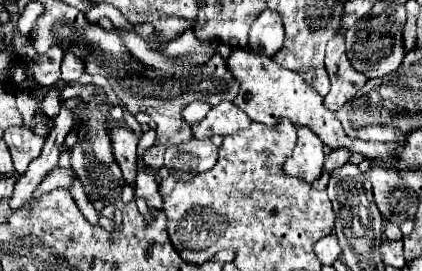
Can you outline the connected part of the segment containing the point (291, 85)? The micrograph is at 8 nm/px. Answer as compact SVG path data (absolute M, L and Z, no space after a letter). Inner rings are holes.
M234 47L232 55L228 57L228 69L240 81L240 93L234 99L234 105L238 109L242 109L252 121L272 127L272 125L280 123L282 119L288 119L288 121L292 121L292 125L296 125L296 129L300 129L300 127L312 129L312 133L316 133L318 139L330 149L346 147L352 153L360 153L360 155L366 155L366 157L378 159L378 161L388 161L392 155L394 155L394 159L398 159L398 155L406 147L404 135L400 135L396 143L374 143L374 141L360 141L360 139L348 137L344 133L340 121L334 117L334 113L324 107L324 103L322 103L324 99L320 93L310 89L310 85L298 73L292 73L292 71L276 65L270 57L266 57L262 53L254 53L248 47Z

